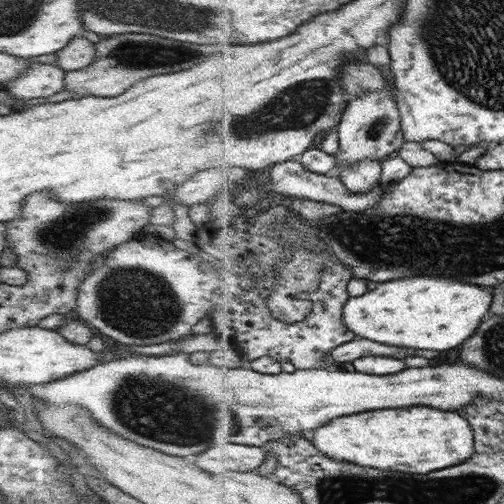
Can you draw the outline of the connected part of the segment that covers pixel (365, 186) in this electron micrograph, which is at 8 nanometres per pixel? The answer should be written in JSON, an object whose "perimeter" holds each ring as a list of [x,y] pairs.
{"perimeter":[[[362,161],[354,166],[342,166],[344,184],[354,192],[369,193],[378,183],[382,183],[383,162]]]}

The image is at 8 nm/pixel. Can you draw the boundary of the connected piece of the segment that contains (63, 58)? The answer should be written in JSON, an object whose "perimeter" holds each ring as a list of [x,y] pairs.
{"perimeter":[[[78,36],[56,54],[58,66],[65,72],[75,71],[88,66],[96,58],[95,44],[86,37]]]}

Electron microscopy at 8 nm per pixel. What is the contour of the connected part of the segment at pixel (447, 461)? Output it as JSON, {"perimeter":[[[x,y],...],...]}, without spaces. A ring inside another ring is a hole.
{"perimeter":[[[392,408],[352,416],[341,416],[314,431],[313,441],[329,457],[362,466],[405,473],[430,474],[458,466],[471,458],[475,433],[462,412],[438,408]]]}

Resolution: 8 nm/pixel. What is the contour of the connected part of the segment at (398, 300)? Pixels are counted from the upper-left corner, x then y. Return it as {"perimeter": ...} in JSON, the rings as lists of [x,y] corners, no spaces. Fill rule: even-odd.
{"perimeter":[[[416,276],[384,282],[378,290],[352,297],[345,308],[347,327],[360,338],[420,350],[452,350],[478,328],[492,304],[492,292],[460,280]]]}

